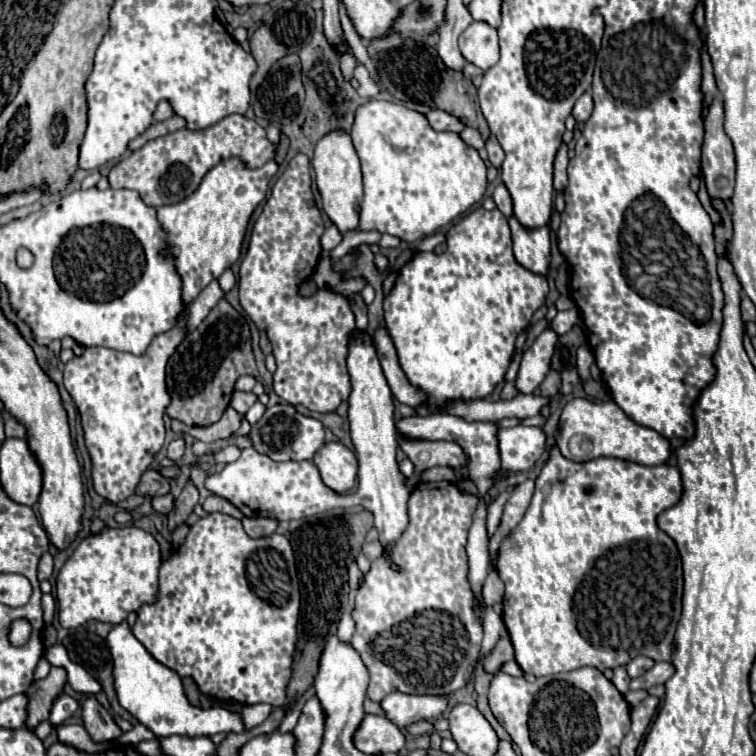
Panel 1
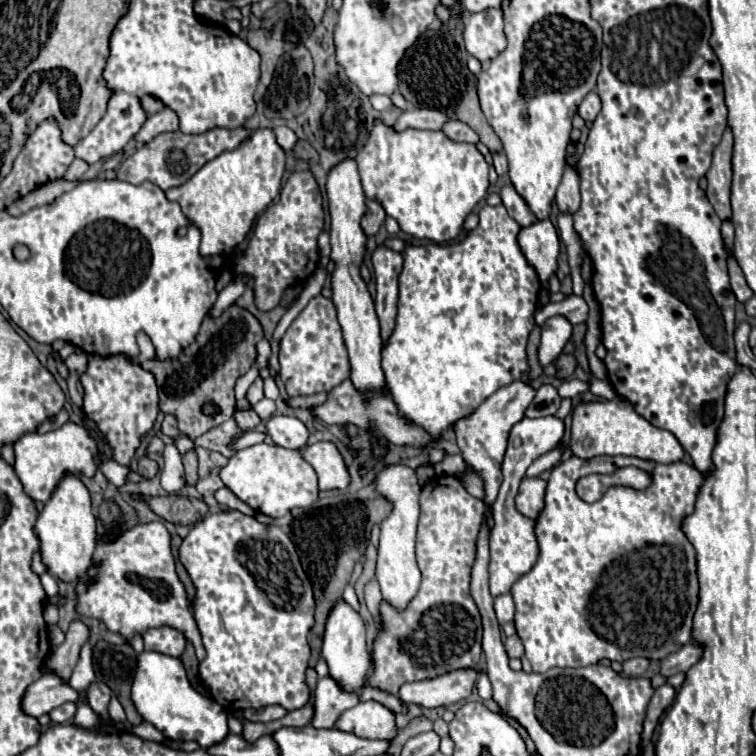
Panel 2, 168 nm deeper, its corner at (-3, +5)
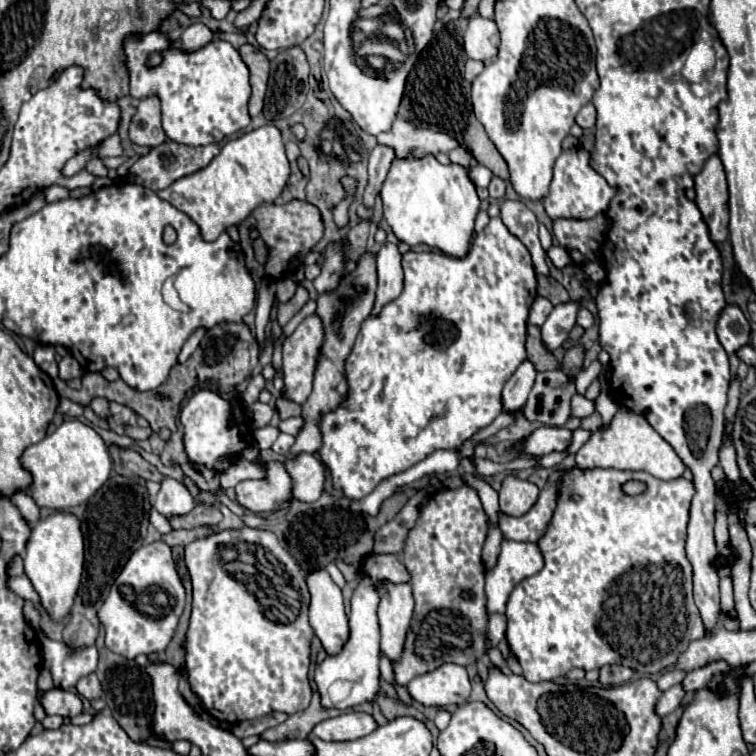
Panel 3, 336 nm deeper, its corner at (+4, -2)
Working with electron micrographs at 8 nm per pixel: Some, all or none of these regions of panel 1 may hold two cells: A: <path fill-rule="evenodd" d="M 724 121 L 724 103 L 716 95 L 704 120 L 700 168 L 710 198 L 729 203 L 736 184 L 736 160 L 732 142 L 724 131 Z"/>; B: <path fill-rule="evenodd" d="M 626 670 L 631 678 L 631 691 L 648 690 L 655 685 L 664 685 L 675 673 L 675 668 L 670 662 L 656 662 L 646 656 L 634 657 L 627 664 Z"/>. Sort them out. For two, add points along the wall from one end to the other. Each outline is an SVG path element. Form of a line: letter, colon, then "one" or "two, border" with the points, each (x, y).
A: one
B: two, border (656, 662), (646, 671), (631, 678)

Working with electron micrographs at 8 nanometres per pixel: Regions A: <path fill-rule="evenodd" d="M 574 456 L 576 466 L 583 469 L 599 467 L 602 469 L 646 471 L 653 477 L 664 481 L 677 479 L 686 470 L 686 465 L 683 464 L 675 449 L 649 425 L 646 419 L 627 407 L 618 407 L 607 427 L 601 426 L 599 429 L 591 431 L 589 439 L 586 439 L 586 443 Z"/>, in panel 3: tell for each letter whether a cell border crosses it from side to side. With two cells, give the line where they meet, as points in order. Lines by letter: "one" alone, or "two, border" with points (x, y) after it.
A: one

